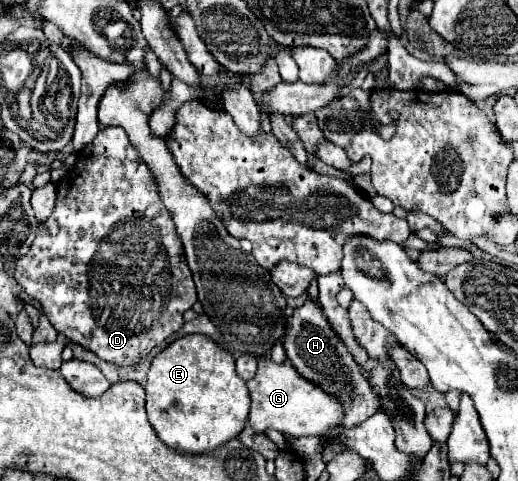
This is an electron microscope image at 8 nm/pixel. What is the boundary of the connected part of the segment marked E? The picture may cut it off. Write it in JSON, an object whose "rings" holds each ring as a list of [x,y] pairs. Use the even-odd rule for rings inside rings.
{"rings":[[[204,335],[180,337],[158,353],[144,389],[150,425],[170,449],[180,453],[212,453],[238,437],[248,421],[248,389],[236,375],[234,357]]]}

